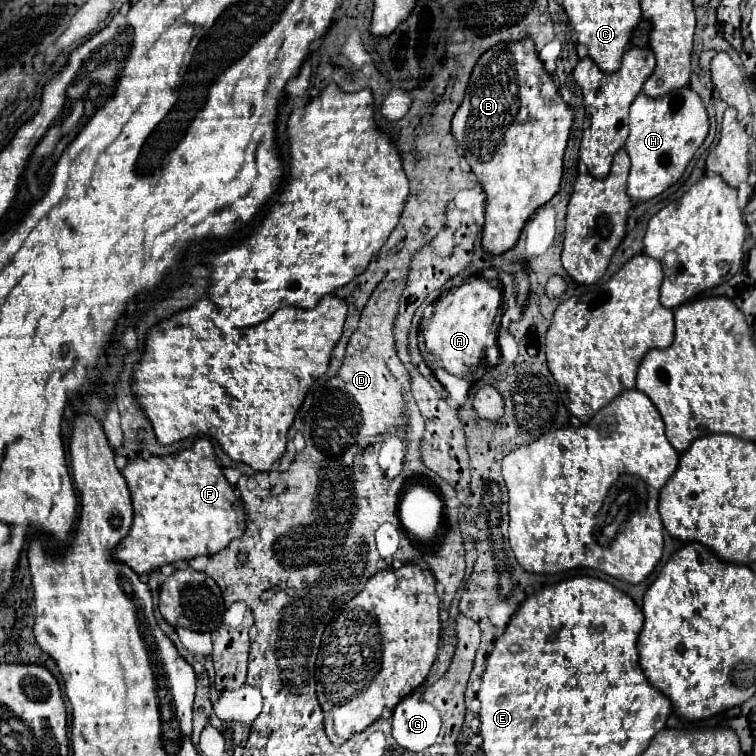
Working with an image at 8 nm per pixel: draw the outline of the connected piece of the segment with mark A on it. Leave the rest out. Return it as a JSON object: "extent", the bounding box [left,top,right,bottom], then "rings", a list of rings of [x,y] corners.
{"extent":[423,276,503,376],"rings":[[[483,276],[471,278],[459,288],[449,290],[435,306],[435,314],[423,324],[425,346],[437,356],[437,362],[455,376],[465,376],[483,362],[485,350],[495,344],[491,328],[499,314],[503,290],[499,280],[487,280]]]}

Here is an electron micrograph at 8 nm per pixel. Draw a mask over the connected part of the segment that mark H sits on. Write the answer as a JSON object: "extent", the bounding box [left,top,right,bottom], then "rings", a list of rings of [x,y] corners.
{"extent":[625,86,709,202],"rings":[[[689,86],[673,90],[663,98],[647,98],[647,94],[639,94],[629,110],[629,130],[625,144],[631,158],[627,194],[633,202],[645,202],[681,178],[693,154],[707,138],[709,116],[701,96]]]}

